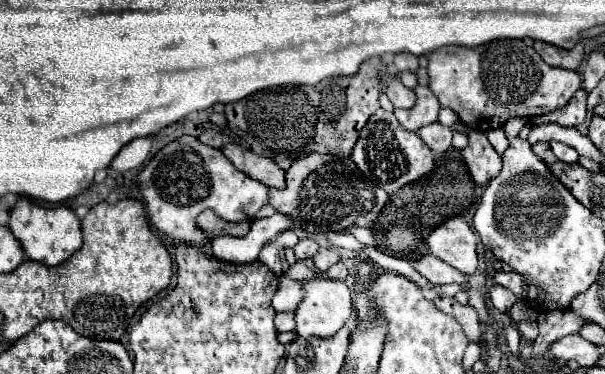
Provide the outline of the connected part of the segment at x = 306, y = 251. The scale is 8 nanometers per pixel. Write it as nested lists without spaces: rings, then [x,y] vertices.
[[[304,238],[294,246],[294,252],[296,252],[296,258],[310,258],[312,254],[318,252],[318,248],[320,248],[318,242],[314,242],[312,238]]]

